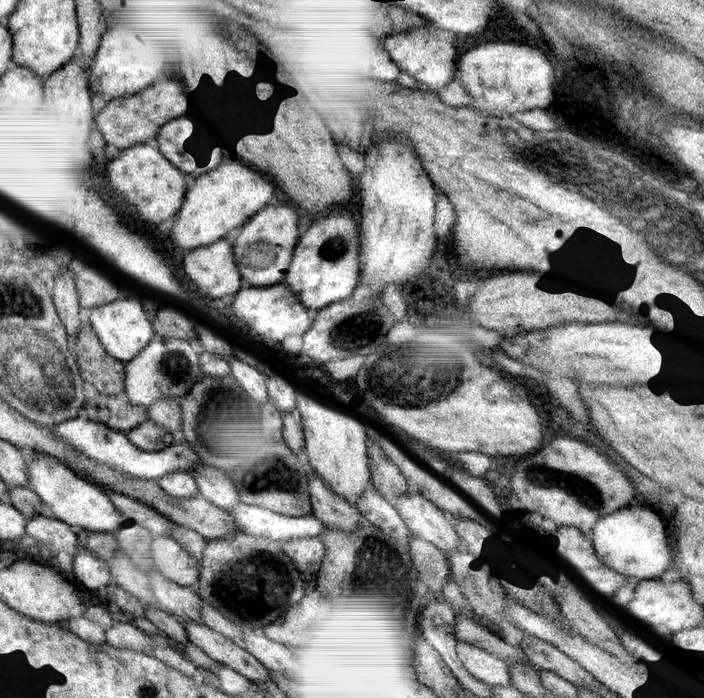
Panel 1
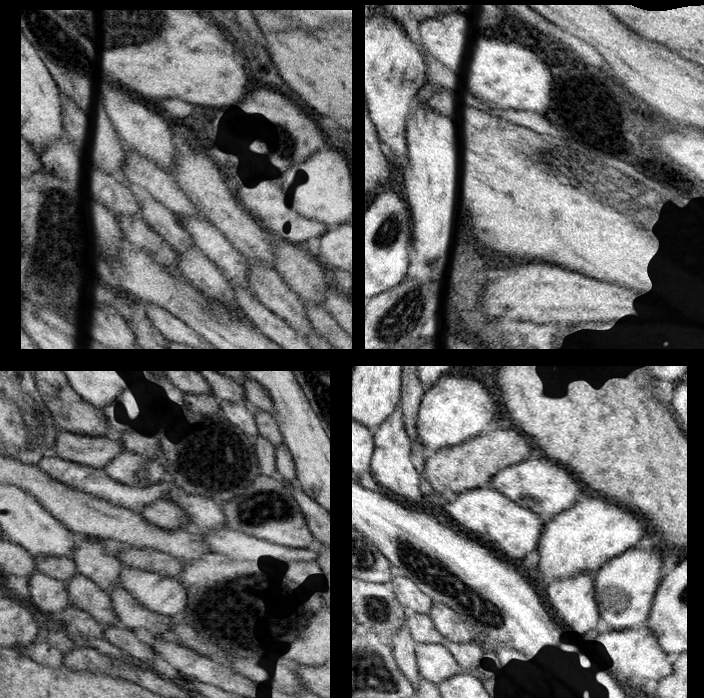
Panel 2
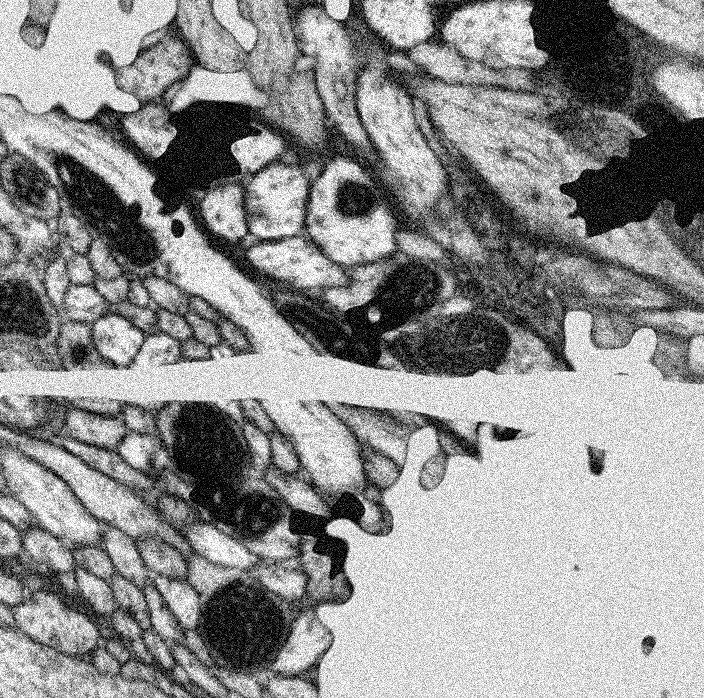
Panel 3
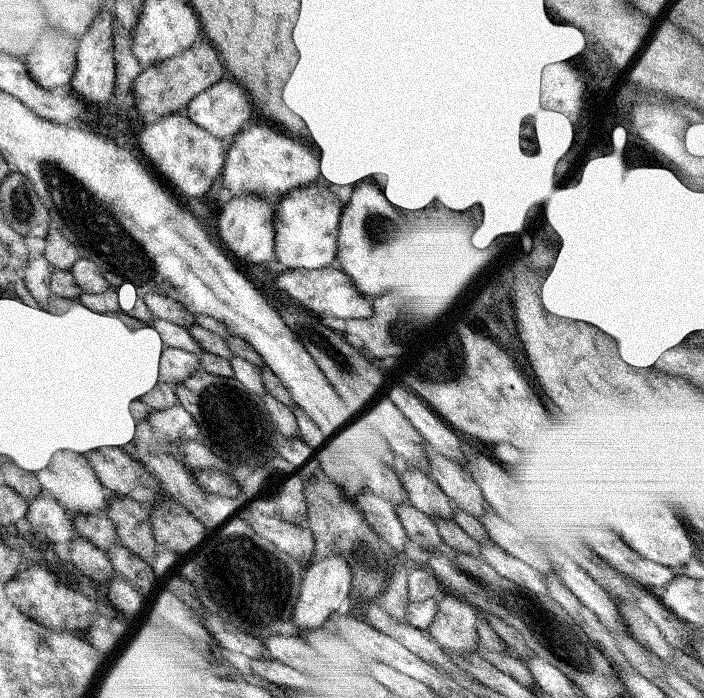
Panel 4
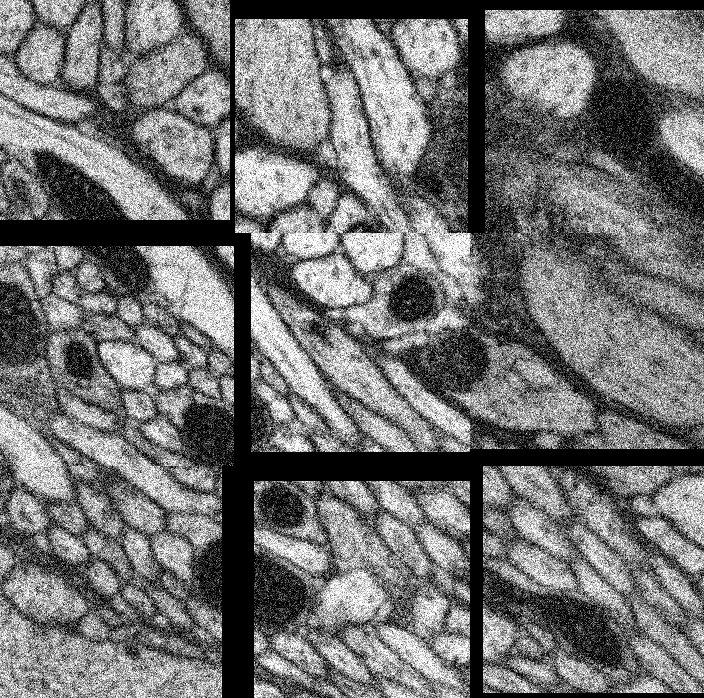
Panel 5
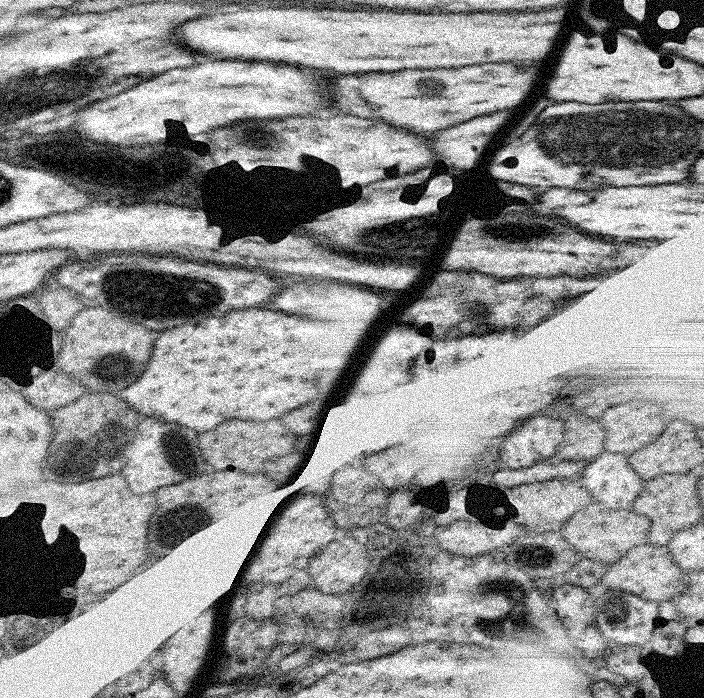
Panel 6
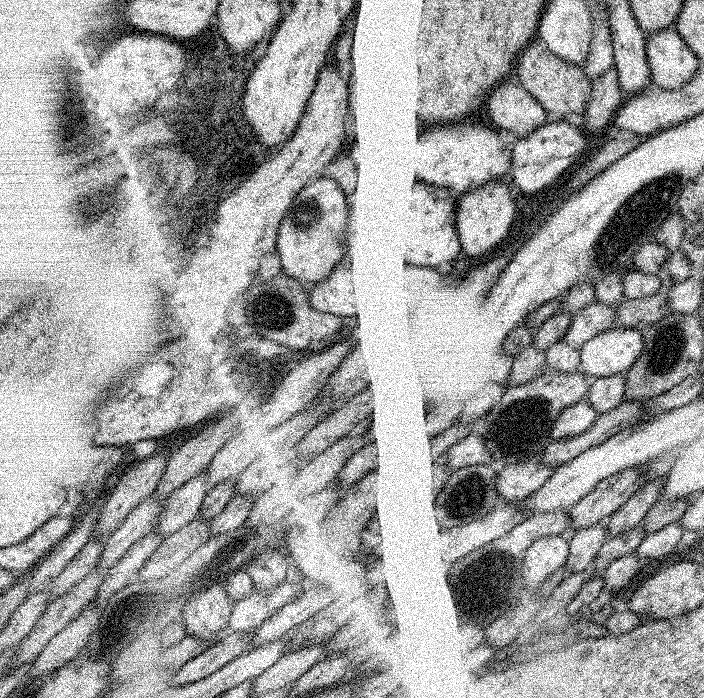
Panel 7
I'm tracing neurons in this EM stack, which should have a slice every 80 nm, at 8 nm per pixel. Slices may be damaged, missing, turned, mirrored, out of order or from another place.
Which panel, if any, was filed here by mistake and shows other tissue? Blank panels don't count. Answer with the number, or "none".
6

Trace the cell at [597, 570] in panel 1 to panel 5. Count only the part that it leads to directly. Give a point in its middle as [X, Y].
[660, 532]

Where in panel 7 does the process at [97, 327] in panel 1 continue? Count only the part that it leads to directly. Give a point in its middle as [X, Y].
[610, 354]

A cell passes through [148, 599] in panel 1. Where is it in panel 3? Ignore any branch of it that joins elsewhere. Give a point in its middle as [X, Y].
[129, 597]

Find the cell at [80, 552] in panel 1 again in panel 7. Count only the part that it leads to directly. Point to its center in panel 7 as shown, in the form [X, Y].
[659, 545]

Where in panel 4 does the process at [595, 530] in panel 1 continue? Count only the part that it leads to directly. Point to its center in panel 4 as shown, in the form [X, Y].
[650, 526]

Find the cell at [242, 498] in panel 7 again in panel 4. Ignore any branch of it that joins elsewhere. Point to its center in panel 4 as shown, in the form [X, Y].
[451, 533]

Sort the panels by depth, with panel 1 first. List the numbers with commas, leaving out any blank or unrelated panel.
1, 2, 3, 4, 5, 7

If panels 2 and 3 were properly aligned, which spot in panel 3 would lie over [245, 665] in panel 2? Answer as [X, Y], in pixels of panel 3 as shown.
[238, 684]

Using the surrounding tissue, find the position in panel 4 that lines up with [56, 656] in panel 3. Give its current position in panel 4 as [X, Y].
[43, 635]

